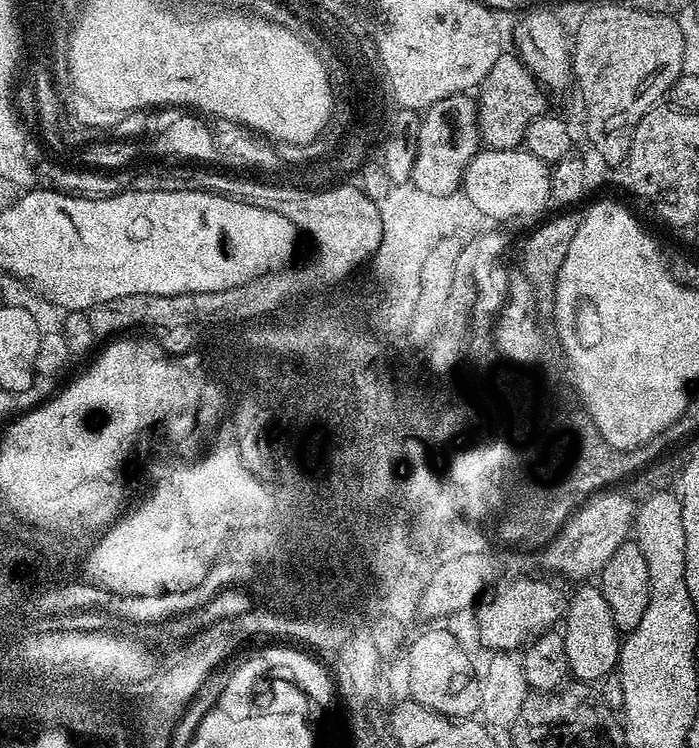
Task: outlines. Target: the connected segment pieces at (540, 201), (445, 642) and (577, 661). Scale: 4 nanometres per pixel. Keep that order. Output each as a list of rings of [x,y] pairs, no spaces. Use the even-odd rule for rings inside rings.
[[[523,147],[510,150],[481,150],[464,172],[462,196],[492,222],[516,220],[519,216],[536,216],[552,196],[552,172],[547,163]]]
[[[432,628],[411,641],[413,645],[411,670],[411,699],[455,721],[477,715],[480,707],[480,682],[478,672],[472,669],[472,660],[460,640],[444,628]]]
[[[584,582],[579,585],[576,593],[569,595],[566,600],[566,611],[562,617],[562,631],[566,642],[566,658],[571,675],[580,682],[603,681],[614,672],[620,663],[620,646],[622,634],[614,626],[614,618],[610,615],[610,606],[606,606],[606,598],[602,595],[599,587],[592,582]]]

